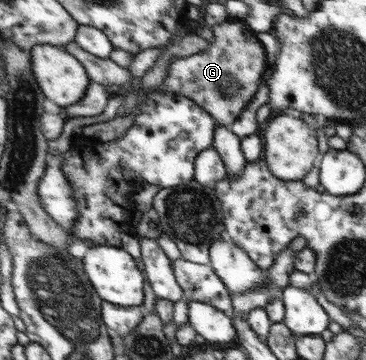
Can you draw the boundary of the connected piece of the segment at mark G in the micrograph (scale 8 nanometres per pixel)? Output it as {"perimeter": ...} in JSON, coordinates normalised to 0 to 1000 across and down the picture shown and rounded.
{"perimeter":[[[634,50],[607,69],[590,69],[579,86],[587,108],[582,122],[530,156],[473,164],[462,181],[459,214],[445,236],[421,253],[470,256],[525,272],[525,281],[544,283],[568,314],[577,314],[593,342],[631,353],[664,319],[699,258],[708,219],[730,181],[724,142],[705,108],[694,103],[689,81],[658,50]]]}

